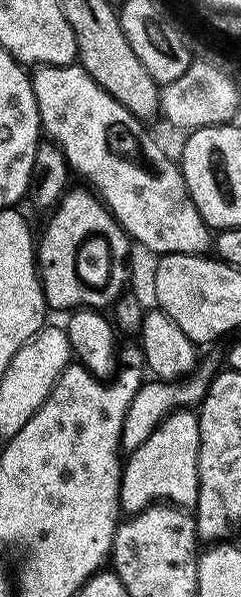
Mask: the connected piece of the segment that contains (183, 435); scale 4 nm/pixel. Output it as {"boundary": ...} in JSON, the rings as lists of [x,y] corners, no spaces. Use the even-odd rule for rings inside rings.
{"boundary":[[[189,409],[170,413],[151,431],[147,443],[128,454],[121,471],[119,499],[126,514],[142,513],[149,505],[168,503],[193,507],[199,495],[199,419]]]}

